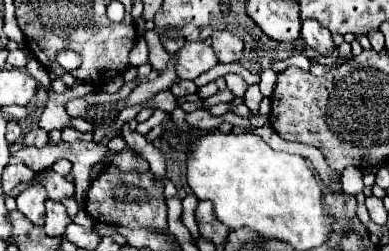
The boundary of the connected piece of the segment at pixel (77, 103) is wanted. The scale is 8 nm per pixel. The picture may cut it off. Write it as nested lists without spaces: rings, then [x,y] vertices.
[[[85,96],[72,99],[66,104],[66,111],[70,117],[76,117],[76,115],[82,115],[86,117],[86,107],[88,106]]]

